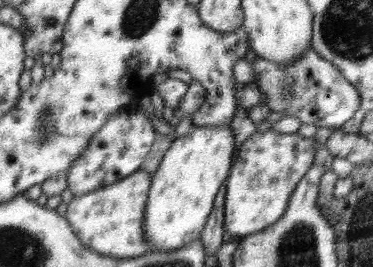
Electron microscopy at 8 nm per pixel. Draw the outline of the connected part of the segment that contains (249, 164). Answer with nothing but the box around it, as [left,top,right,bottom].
[223,128,318,236]

